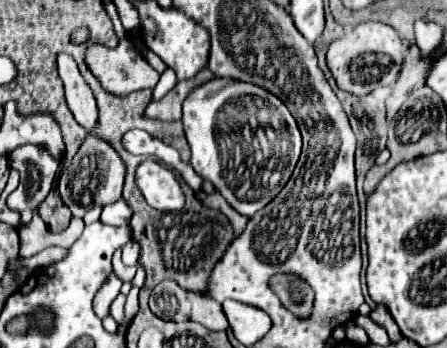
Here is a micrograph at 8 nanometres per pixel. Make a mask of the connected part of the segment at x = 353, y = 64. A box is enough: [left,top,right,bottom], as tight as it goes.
[327,22,407,96]

